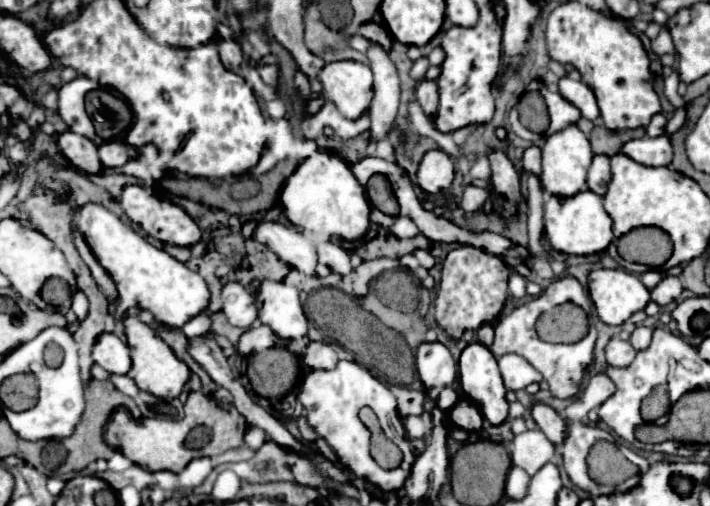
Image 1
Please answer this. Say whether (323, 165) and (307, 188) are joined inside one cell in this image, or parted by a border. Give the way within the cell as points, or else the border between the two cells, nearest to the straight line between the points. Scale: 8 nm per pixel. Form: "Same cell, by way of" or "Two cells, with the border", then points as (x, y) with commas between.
Same cell, by way of (327, 182)

